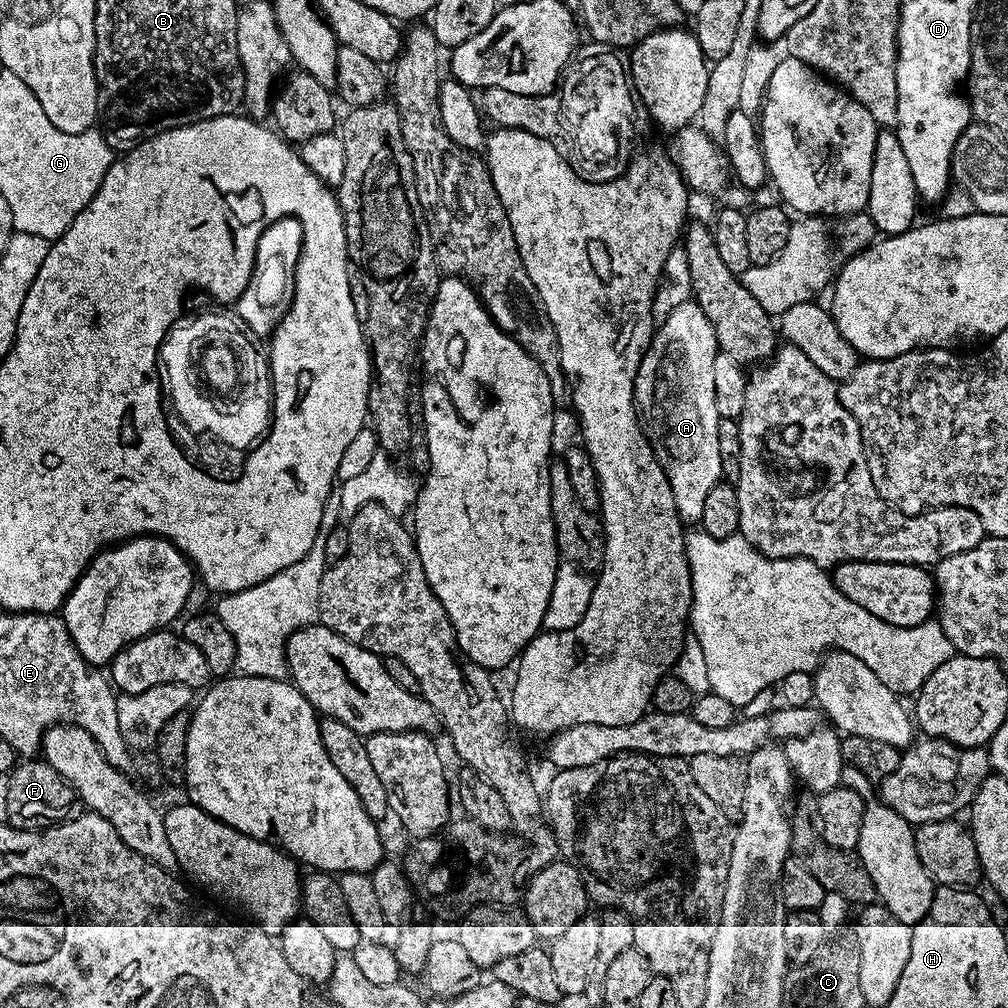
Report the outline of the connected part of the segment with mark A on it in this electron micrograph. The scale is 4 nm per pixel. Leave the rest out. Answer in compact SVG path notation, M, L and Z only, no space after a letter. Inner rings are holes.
M689 302L679 306L655 329L652 341L648 343L648 349L645 350L642 362L636 371L636 407L643 423L646 425L647 431L650 433L652 449L656 451L656 456L660 459L662 467L664 467L664 473L670 482L670 490L674 490L674 506L678 506L678 514L685 525L688 526L699 525L702 510L706 506L706 494L710 494L710 490L714 490L714 486L721 483L724 475L722 454L718 454L718 422L721 418L718 414L718 406L714 406L714 358L717 351L714 326L710 324L710 319L707 318L706 314L702 312L695 302Z

